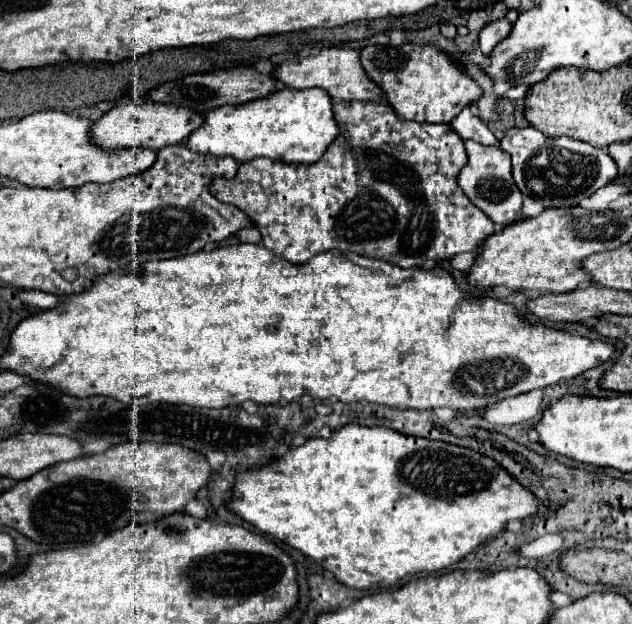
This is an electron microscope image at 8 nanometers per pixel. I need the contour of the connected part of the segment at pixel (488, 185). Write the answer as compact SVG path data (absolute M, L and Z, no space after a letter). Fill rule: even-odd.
M465 141L465 147L469 161L459 173L459 187L469 197L469 201L477 205L493 223L501 223L501 225L515 223L519 219L523 195L519 187L515 187L515 181L511 179L511 157L505 155L499 143L485 147L475 141Z

